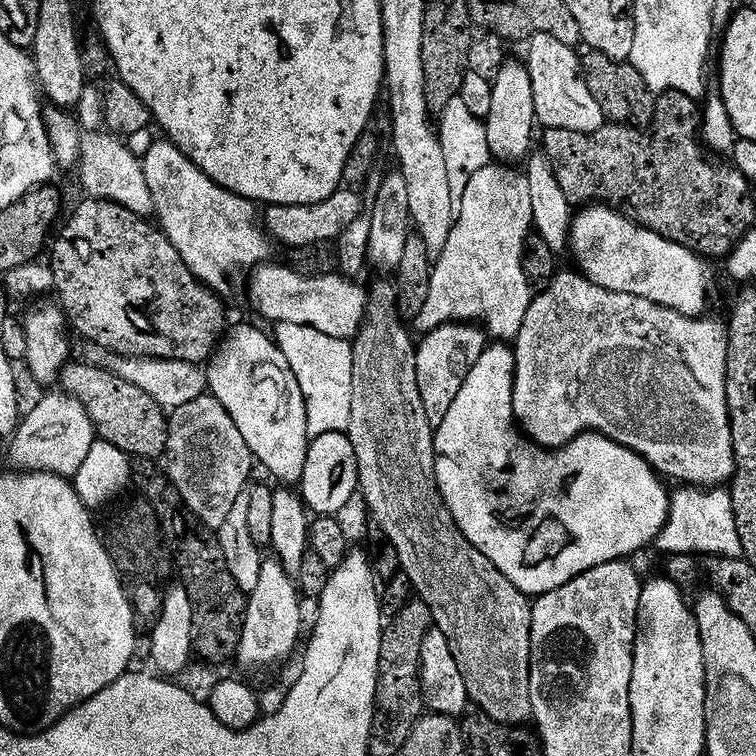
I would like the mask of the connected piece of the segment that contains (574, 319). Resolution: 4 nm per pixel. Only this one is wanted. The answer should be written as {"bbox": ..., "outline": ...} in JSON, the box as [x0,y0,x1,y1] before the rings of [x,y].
{"bbox":[512,270,736,488],"outline":[[[571,270],[572,272],[557,271],[556,277],[540,291],[537,291],[532,297],[532,304],[526,313],[525,322],[522,323],[521,332],[517,334],[514,341],[514,351],[516,353],[516,378],[514,380],[514,398],[512,405],[514,406],[514,414],[518,421],[519,427],[523,429],[529,440],[534,444],[539,444],[541,448],[551,448],[553,450],[564,448],[571,440],[584,435],[585,432],[599,432],[602,436],[609,436],[614,442],[618,442],[624,448],[628,448],[632,452],[637,452],[638,455],[648,463],[651,468],[655,468],[660,473],[661,477],[667,478],[669,481],[680,480],[681,485],[695,486],[698,488],[715,488],[724,486],[731,481],[736,475],[736,454],[734,450],[734,438],[732,437],[732,419],[728,413],[728,329],[722,323],[719,324],[716,320],[708,320],[709,318],[697,318],[694,316],[683,316],[674,310],[670,310],[666,306],[658,306],[654,302],[650,302],[646,298],[638,298],[630,294],[618,294],[611,292],[605,288],[599,288],[594,282],[590,282],[588,277],[581,274],[579,271]]]}

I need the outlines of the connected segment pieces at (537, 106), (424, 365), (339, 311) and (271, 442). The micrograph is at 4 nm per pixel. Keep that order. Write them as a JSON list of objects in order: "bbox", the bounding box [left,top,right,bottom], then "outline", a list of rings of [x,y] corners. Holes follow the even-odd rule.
[{"bbox":[527,34,603,132],"outline":[[[538,34],[527,41],[528,73],[534,86],[534,110],[544,128],[597,132],[603,126],[602,107],[594,100],[584,77],[582,56],[576,48],[558,42],[550,34]]]},{"bbox":[416,323,490,430],"outline":[[[449,323],[427,333],[416,345],[418,366],[418,390],[422,390],[422,406],[426,406],[426,418],[430,418],[433,430],[442,426],[454,398],[462,391],[462,382],[470,378],[474,362],[482,358],[490,340],[483,327],[475,323]],[[424,340],[424,341],[423,341]]]},{"bbox":[251,263,368,341],"outline":[[[276,263],[261,264],[251,273],[252,300],[266,319],[272,320],[273,325],[310,326],[339,340],[351,341],[355,337],[364,324],[368,306],[365,289],[360,289],[355,279],[349,279],[343,274],[326,278],[306,278],[295,268],[283,268]]]},{"bbox":[207,328,310,486],"outline":[[[240,328],[236,333],[220,341],[210,363],[207,365],[208,387],[211,395],[234,418],[234,426],[242,430],[242,438],[246,438],[246,446],[250,446],[253,457],[284,486],[299,485],[306,470],[306,454],[310,437],[308,419],[306,418],[306,402],[302,394],[302,386],[298,386],[298,378],[294,378],[294,370],[290,370],[290,362],[286,362],[286,354],[276,344],[271,335],[268,336],[260,328]]]}]

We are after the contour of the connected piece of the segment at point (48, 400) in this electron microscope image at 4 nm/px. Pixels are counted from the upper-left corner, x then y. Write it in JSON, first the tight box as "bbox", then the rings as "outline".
{"bbox":[8,390,97,478],"outline":[[[57,390],[53,396],[44,396],[32,409],[25,411],[23,413],[20,427],[16,429],[14,435],[11,437],[10,445],[12,444],[12,449],[9,450],[8,456],[12,459],[11,467],[13,469],[19,470],[21,472],[49,472],[55,476],[63,476],[65,478],[74,478],[78,474],[78,470],[82,470],[82,462],[86,462],[87,456],[90,454],[90,446],[94,446],[97,442],[96,427],[94,422],[90,418],[90,414],[86,412],[86,406],[82,406],[82,402],[78,400],[76,396],[69,396],[63,391]]]}

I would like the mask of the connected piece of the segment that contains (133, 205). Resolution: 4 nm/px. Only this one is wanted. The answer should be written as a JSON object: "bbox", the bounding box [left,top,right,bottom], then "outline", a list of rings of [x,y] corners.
{"bbox":[80,134,156,218],"outline":[[[92,134],[84,144],[84,177],[80,184],[93,200],[109,200],[134,214],[148,218],[156,211],[150,186],[146,184],[144,165],[139,155],[127,148],[123,139],[112,134]]]}

